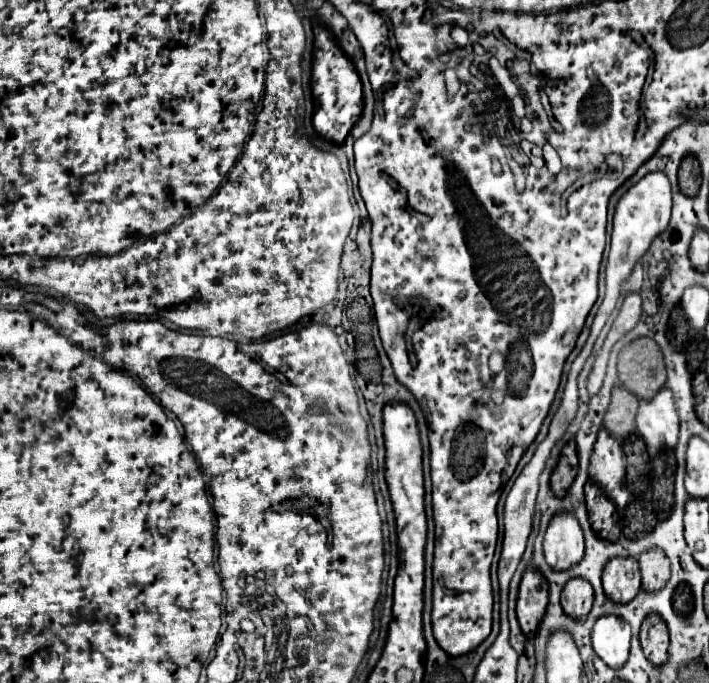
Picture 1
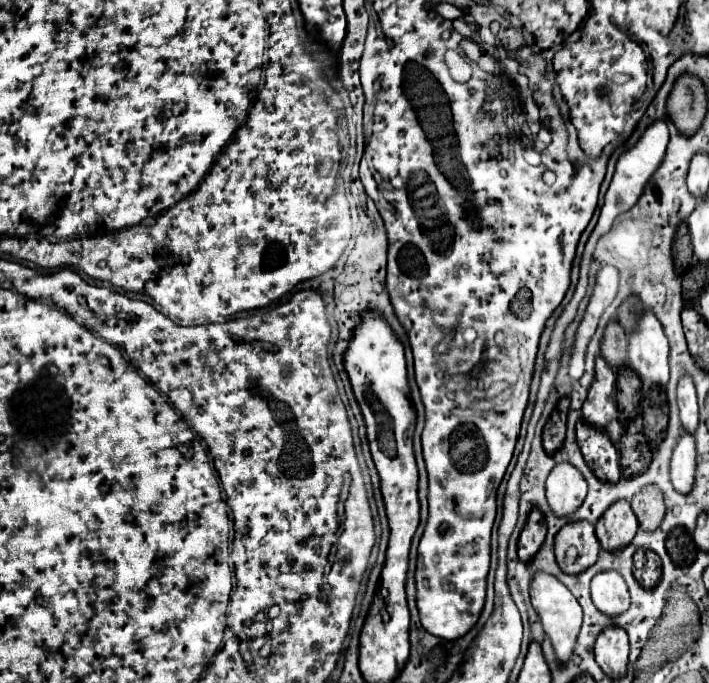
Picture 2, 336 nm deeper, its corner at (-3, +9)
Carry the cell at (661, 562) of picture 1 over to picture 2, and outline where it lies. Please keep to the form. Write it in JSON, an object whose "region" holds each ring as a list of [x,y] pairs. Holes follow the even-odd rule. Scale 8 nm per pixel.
{"region":[[[648,485],[632,497],[632,509],[640,521],[640,529],[654,531],[664,519],[664,499],[656,485]]]}

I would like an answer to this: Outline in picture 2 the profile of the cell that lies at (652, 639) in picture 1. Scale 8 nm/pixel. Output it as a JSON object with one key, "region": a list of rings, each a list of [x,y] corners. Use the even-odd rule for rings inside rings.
{"region":[[[638,549],[634,553],[634,577],[644,589],[652,589],[662,575],[660,557],[648,549]]]}

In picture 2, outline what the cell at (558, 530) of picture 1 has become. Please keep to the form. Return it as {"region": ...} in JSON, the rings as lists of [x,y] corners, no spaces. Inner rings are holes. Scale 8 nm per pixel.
{"region":[[[558,463],[546,481],[546,497],[558,517],[574,513],[586,497],[586,481],[572,463]]]}

